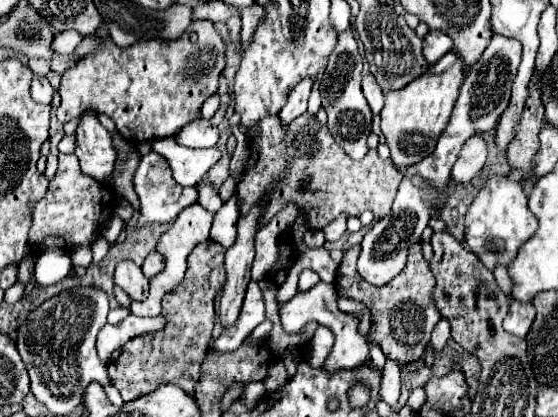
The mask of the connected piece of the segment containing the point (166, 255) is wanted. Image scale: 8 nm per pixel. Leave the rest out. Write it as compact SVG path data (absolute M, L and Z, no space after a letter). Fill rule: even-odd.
M185 208L175 224L159 238L157 242L157 252L163 256L163 262L165 262L165 268L161 270L161 274L157 274L153 280L151 280L151 286L149 286L149 296L147 300L143 302L137 302L137 300L131 300L131 314L135 316L145 316L145 318L155 318L161 314L161 300L165 294L173 292L179 282L183 280L185 276L185 270L187 270L187 258L189 254L193 252L193 248L201 242L201 240L207 240L209 238L209 230L211 230L211 222L213 222L213 214L203 210L203 208Z

